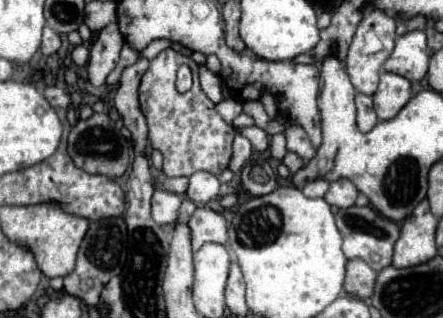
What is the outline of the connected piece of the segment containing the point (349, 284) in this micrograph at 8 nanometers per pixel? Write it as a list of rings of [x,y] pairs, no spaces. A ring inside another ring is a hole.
[[[349,260],[347,262],[347,276],[345,276],[345,292],[353,294],[361,300],[371,298],[375,286],[377,272],[365,260]]]

